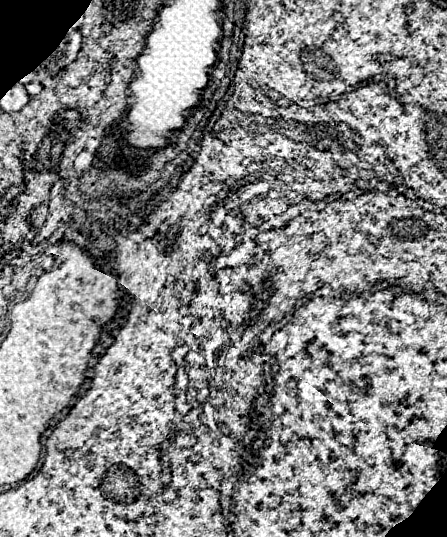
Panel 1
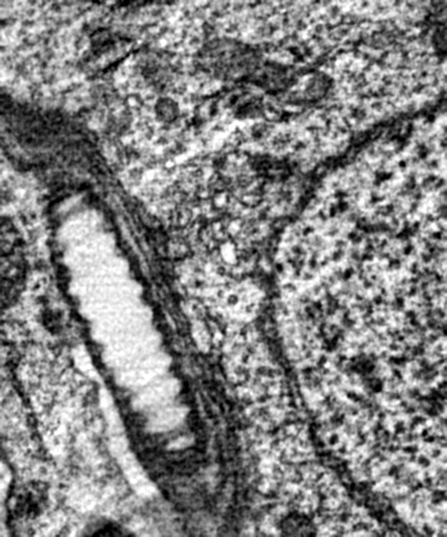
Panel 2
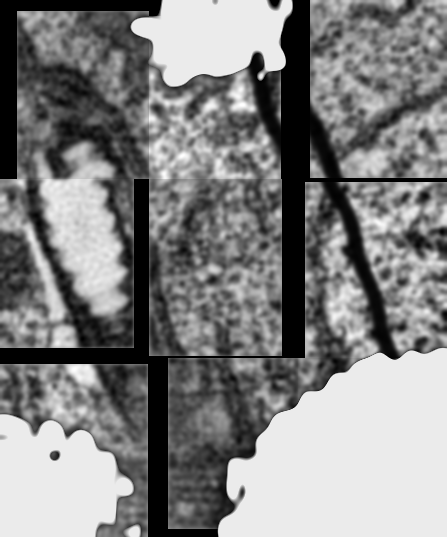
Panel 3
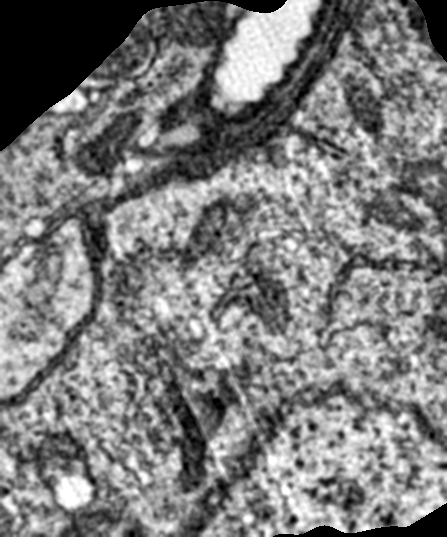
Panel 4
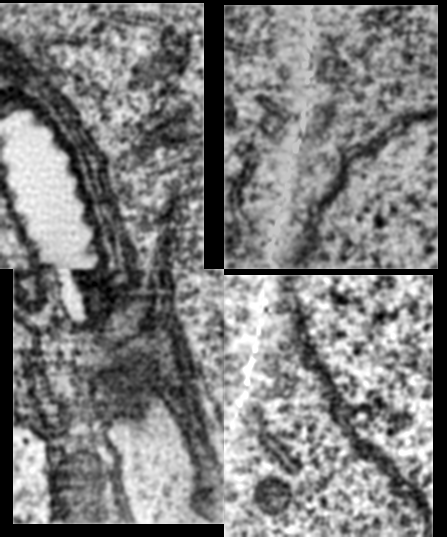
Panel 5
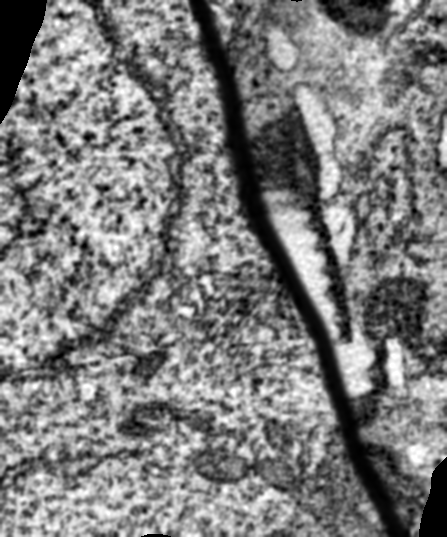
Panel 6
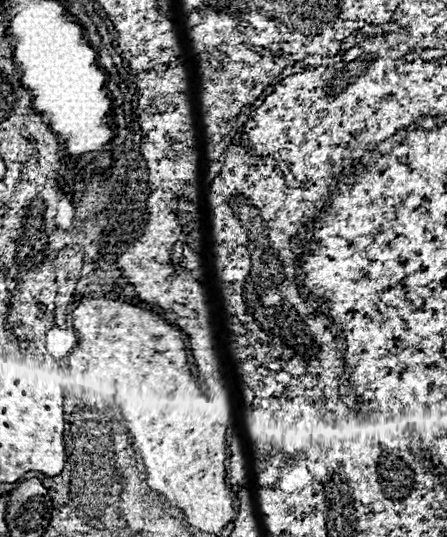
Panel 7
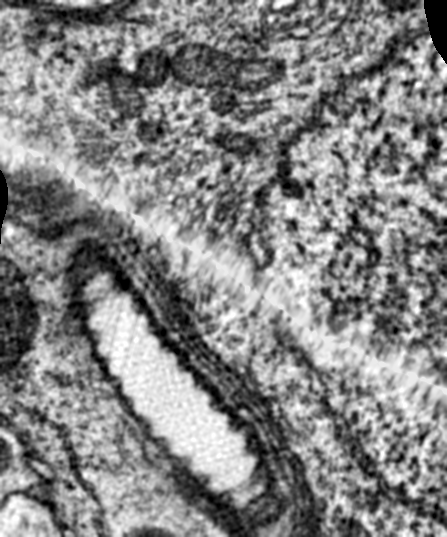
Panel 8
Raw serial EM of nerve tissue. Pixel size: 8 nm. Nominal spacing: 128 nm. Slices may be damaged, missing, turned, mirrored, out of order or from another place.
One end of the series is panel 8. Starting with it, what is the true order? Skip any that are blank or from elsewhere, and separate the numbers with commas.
8, 2, 6, 3, 5, 1, 7, 4

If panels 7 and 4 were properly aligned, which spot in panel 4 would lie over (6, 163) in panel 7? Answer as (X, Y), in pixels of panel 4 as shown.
(143, 69)

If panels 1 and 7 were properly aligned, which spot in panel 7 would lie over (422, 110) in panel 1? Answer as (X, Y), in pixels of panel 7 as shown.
(258, 0)

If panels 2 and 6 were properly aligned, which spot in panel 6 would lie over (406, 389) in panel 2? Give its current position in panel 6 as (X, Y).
(65, 115)

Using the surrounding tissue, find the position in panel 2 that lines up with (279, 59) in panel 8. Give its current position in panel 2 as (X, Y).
(324, 77)

